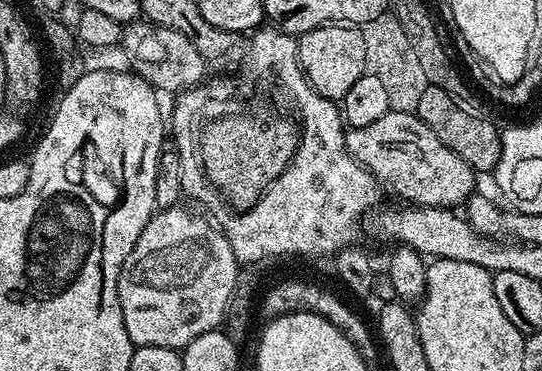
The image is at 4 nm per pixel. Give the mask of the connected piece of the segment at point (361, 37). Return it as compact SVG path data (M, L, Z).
M328 24L326 26L314 26L309 32L298 35L299 40L299 67L303 75L309 80L309 84L321 96L332 100L342 100L345 92L361 80L361 76L367 73L367 57L365 56L365 44L367 39L362 29L351 24Z

